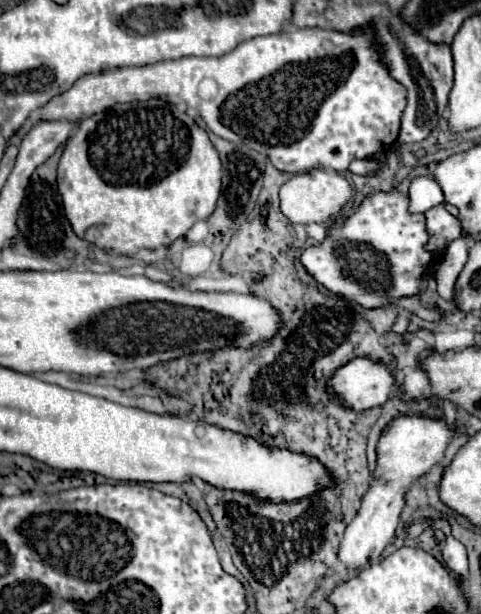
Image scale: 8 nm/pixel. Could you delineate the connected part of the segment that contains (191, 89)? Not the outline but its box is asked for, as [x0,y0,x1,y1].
[41,20,407,174]

